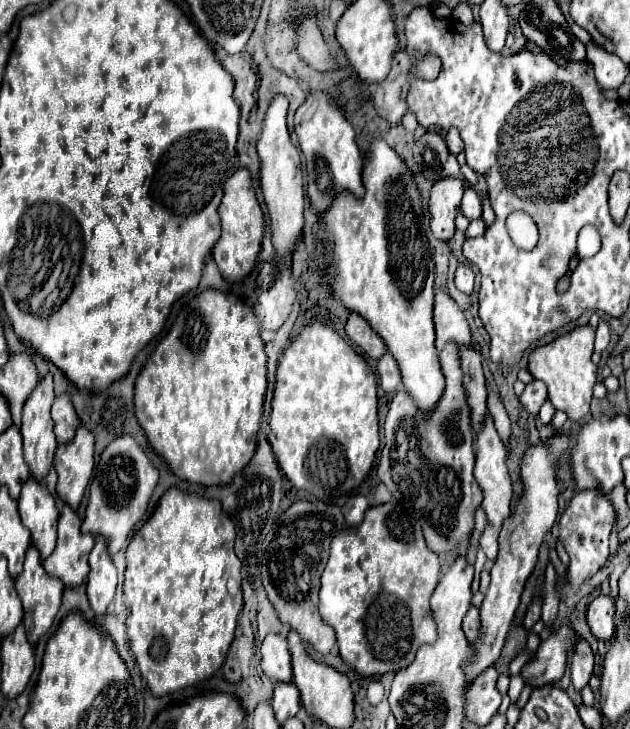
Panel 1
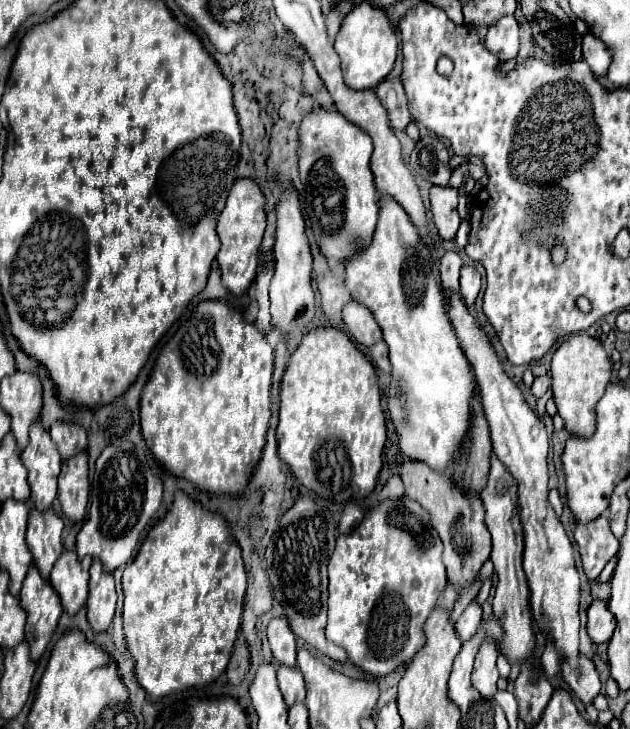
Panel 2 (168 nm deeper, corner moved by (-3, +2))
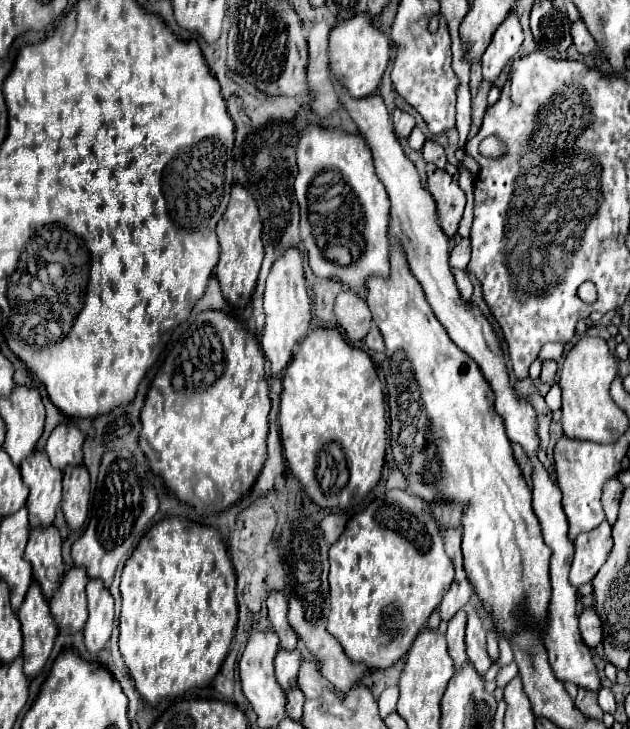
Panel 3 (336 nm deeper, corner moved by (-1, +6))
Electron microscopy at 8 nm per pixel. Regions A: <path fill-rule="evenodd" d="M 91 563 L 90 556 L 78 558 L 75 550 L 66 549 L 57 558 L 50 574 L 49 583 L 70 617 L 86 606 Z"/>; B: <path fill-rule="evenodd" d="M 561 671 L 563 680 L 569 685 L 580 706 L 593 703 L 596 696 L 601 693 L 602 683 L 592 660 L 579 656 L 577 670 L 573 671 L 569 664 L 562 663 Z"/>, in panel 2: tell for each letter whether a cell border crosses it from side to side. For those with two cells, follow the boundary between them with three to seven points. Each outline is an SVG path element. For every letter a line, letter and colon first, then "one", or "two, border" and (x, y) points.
A: one
B: one

